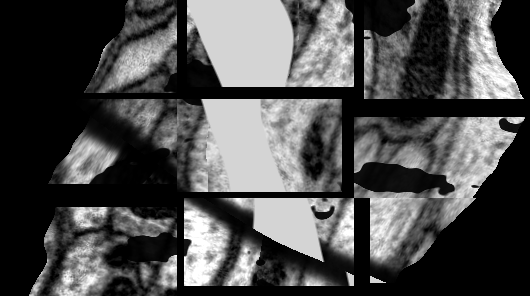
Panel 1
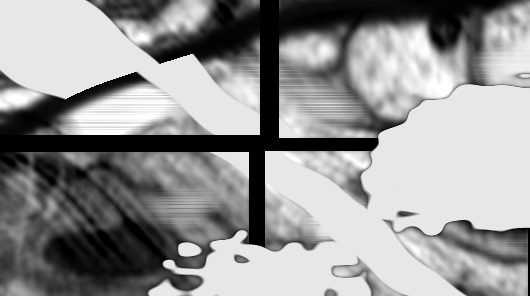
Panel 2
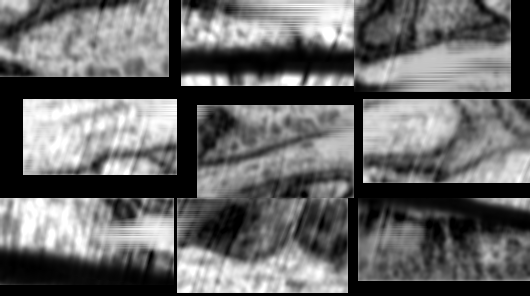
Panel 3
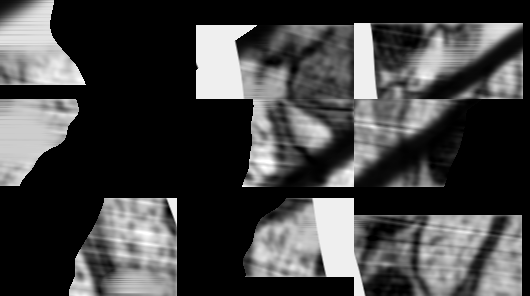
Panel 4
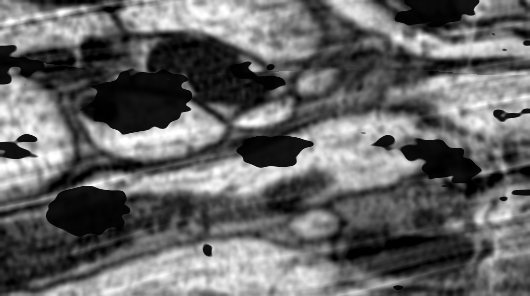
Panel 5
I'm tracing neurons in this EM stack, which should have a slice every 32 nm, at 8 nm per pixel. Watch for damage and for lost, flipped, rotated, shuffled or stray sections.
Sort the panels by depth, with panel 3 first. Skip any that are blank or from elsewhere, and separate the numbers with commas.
3, 4, 2, 1, 5

